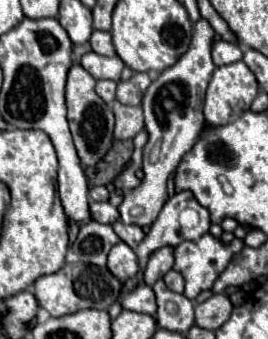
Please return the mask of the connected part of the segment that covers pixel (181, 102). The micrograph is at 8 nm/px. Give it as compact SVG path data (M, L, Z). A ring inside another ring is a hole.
M199 18L193 24L193 38L189 50L177 60L175 66L167 68L159 74L157 80L147 88L143 98L143 114L145 114L145 130L147 130L147 144L143 148L143 180L137 188L129 190L119 204L121 222L137 224L137 226L151 226L167 202L167 180L171 172L179 166L179 160L185 152L189 152L199 136L205 118L203 118L203 94L207 90L211 72L215 64L211 60L211 46L213 46L215 30L205 18Z

